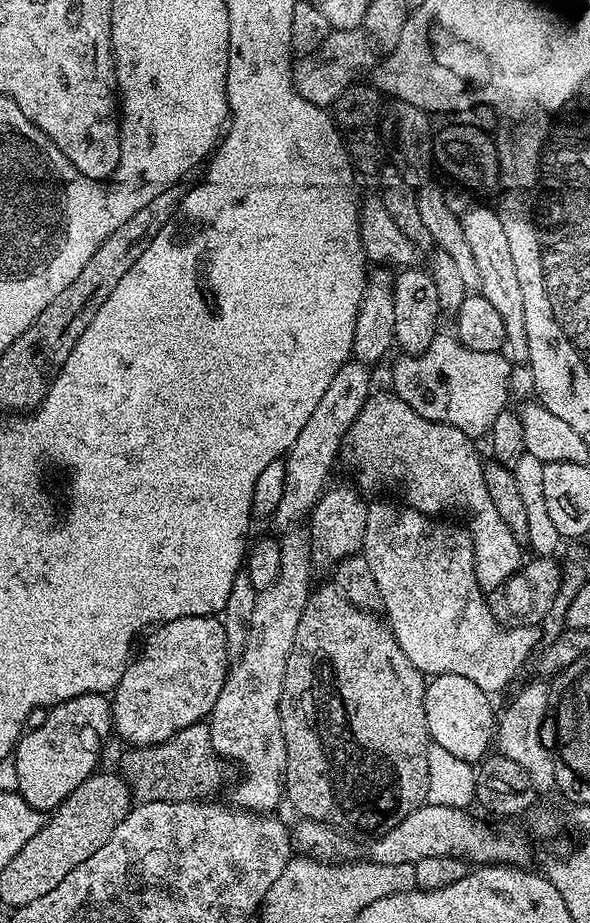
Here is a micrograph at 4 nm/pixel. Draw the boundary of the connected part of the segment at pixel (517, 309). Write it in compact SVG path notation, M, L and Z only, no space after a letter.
M473 206L460 216L462 231L466 233L466 243L474 254L474 266L478 266L479 295L486 298L486 302L494 305L498 315L502 318L502 326L506 326L506 355L513 365L528 364L528 335L526 334L526 306L522 306L522 285L518 282L518 270L514 266L514 258L510 254L510 241L506 238L506 226L502 226L502 218L495 207L479 208Z

